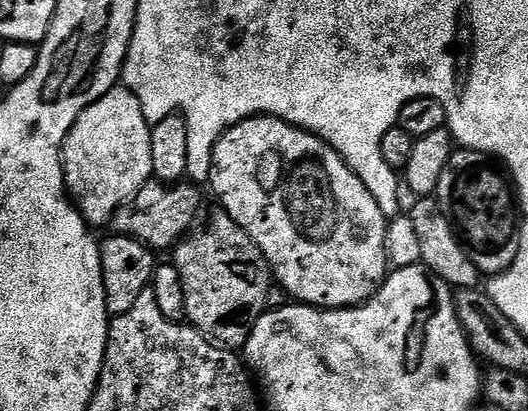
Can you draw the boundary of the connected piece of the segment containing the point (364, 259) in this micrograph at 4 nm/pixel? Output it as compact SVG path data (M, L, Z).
M269 116L245 118L243 122L236 124L231 130L225 130L220 136L220 140L214 145L208 186L209 189L214 189L215 196L222 201L221 209L225 214L236 224L240 224L240 228L244 228L244 232L248 232L248 236L252 236L252 240L260 248L260 252L266 254L277 285L286 289L290 293L291 299L323 310L345 310L348 306L361 306L386 281L388 273L386 256L388 219L385 214L380 212L380 204L376 204L372 192L368 192L368 188L361 182L357 174L346 165L346 161L322 138L318 138L307 130L301 130L299 126L293 126L279 118Z

